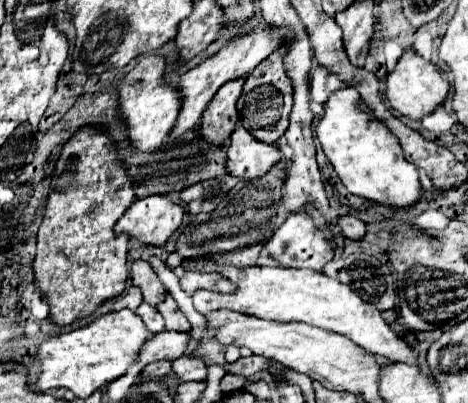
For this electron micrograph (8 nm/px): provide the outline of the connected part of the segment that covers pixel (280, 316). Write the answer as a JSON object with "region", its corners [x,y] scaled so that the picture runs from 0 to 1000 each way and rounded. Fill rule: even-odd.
{"region":[[[483,660],[472,680],[496,695],[504,715],[487,730],[444,725],[444,720],[419,725],[410,744],[423,774],[444,779],[457,769],[487,764],[500,774],[568,794],[654,799],[688,819],[731,829],[752,849],[761,849],[765,859],[782,864],[786,873],[825,888],[829,898],[868,898],[876,908],[893,903],[885,868],[821,799],[816,774],[803,759],[769,744],[748,710],[709,695],[688,675],[632,670],[632,665],[568,665],[568,660]]]}

